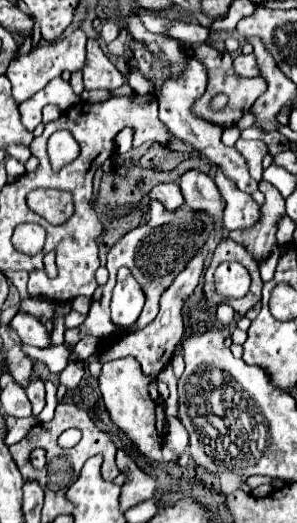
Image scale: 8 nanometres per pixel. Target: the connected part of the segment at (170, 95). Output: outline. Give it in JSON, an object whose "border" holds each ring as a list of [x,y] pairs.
{"border":[[[186,58],[186,70],[180,80],[170,80],[170,72],[166,72],[164,80],[160,84],[156,84],[156,92],[160,92],[160,96],[158,96],[160,120],[166,124],[170,134],[174,134],[176,138],[180,138],[188,146],[192,146],[196,152],[200,152],[204,158],[208,158],[212,164],[216,164],[226,174],[226,178],[230,178],[242,192],[254,194],[258,190],[258,182],[248,174],[248,166],[246,166],[246,160],[242,158],[242,154],[220,142],[222,128],[218,128],[206,120],[192,118],[192,114],[190,114],[190,106],[192,106],[194,98],[202,96],[204,90],[206,90],[206,70],[194,58]]]}

